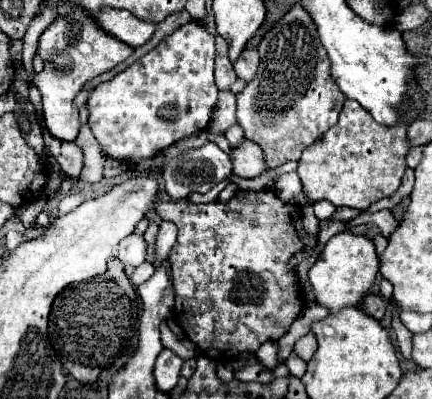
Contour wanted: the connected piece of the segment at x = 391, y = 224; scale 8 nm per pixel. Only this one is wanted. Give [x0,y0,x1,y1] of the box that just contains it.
[347,209,398,238]

